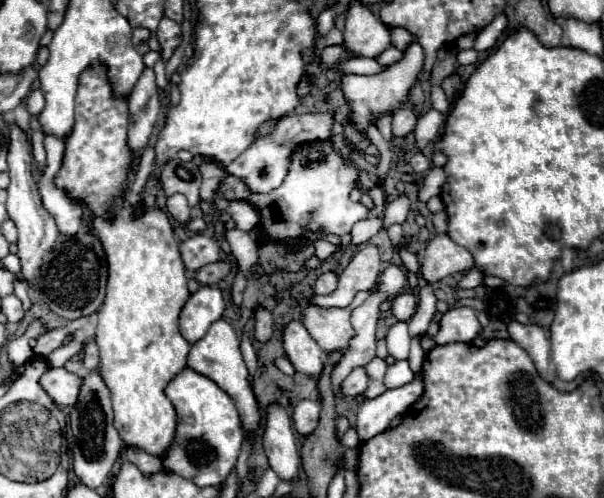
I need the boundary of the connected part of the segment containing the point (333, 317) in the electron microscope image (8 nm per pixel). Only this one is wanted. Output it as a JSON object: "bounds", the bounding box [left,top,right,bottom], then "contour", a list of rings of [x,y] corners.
{"bounds":[303,290,374,353],"contour":[[[374,290],[359,291],[359,295],[353,299],[353,303],[345,309],[333,309],[333,307],[317,307],[311,301],[305,301],[303,305],[303,325],[311,333],[311,337],[319,343],[319,347],[327,353],[339,349],[343,351],[347,347],[347,341],[353,337],[353,327],[349,323],[351,311],[359,307],[367,295]]]}

